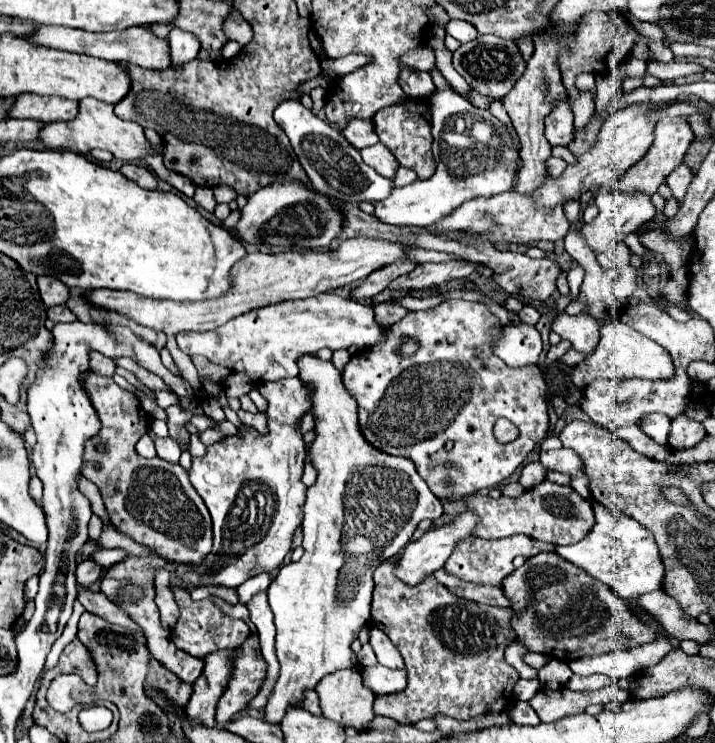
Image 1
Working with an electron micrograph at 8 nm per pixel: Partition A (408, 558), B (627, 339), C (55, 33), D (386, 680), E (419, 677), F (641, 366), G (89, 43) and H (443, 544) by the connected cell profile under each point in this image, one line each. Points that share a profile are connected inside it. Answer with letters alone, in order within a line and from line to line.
A H
B F
C G
D
E

